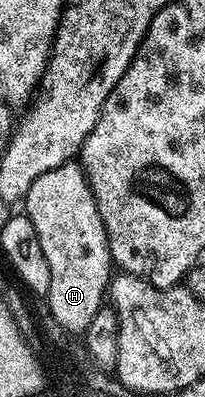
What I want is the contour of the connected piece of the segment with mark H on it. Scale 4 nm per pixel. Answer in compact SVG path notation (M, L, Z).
M71 161L56 169L48 169L48 173L40 173L36 181L32 181L32 189L28 189L24 200L24 213L36 225L36 233L40 241L40 249L44 249L44 258L48 261L50 289L48 292L48 309L65 323L66 327L79 328L92 325L92 317L104 307L108 288L112 278L112 260L110 242L106 240L104 221L100 217L100 209L94 200L90 183L86 174L77 162Z

